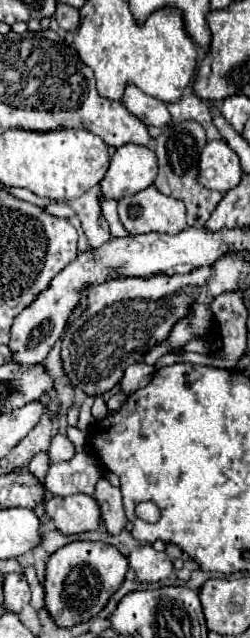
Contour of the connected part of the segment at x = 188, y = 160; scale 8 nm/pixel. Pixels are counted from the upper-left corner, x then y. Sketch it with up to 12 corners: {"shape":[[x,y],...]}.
{"shape":[[196,121],[156,139],[154,187],[184,201],[190,227],[204,227],[222,193],[196,181],[206,145]]}

